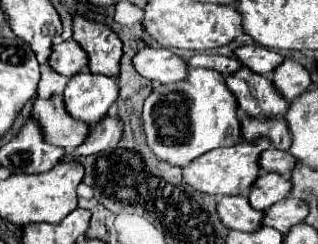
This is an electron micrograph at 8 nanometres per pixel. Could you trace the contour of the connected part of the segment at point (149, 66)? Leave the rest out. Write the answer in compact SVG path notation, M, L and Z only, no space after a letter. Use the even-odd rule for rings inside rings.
M167 48L139 50L133 56L133 66L139 72L139 76L159 84L179 82L187 76L187 62Z

